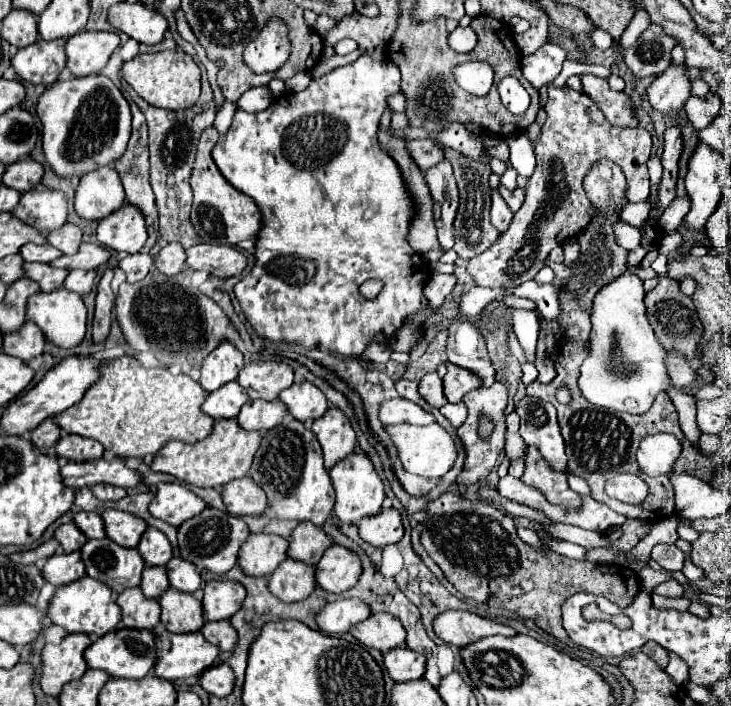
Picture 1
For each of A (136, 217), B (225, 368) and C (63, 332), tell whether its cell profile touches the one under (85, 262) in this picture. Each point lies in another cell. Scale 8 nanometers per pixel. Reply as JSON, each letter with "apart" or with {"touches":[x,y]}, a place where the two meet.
{"A":{"touches":[104,246]},"B":"apart","C":"apart"}

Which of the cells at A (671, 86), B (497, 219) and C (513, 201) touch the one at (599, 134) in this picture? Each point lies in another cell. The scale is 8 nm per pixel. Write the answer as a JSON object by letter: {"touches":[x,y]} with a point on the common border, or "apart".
{"A":"apart","B":{"touches":[508,225]},"C":{"touches":[522,202]}}

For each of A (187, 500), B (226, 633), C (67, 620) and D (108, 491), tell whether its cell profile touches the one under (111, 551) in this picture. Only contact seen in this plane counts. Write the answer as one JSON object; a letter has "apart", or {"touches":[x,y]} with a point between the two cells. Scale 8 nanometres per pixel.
{"A":"apart","B":"apart","C":{"touches":[101,582]},"D":"apart"}

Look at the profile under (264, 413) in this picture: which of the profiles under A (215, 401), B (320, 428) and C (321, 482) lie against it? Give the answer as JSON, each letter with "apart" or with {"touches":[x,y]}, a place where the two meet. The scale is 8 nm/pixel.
{"A":{"touches":[240,408]},"B":"apart","C":{"touches":[276,425]}}

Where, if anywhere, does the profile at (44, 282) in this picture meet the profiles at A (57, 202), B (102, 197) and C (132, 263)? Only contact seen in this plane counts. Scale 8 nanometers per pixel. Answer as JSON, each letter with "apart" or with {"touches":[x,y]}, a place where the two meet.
{"A":"apart","B":"apart","C":"apart"}

